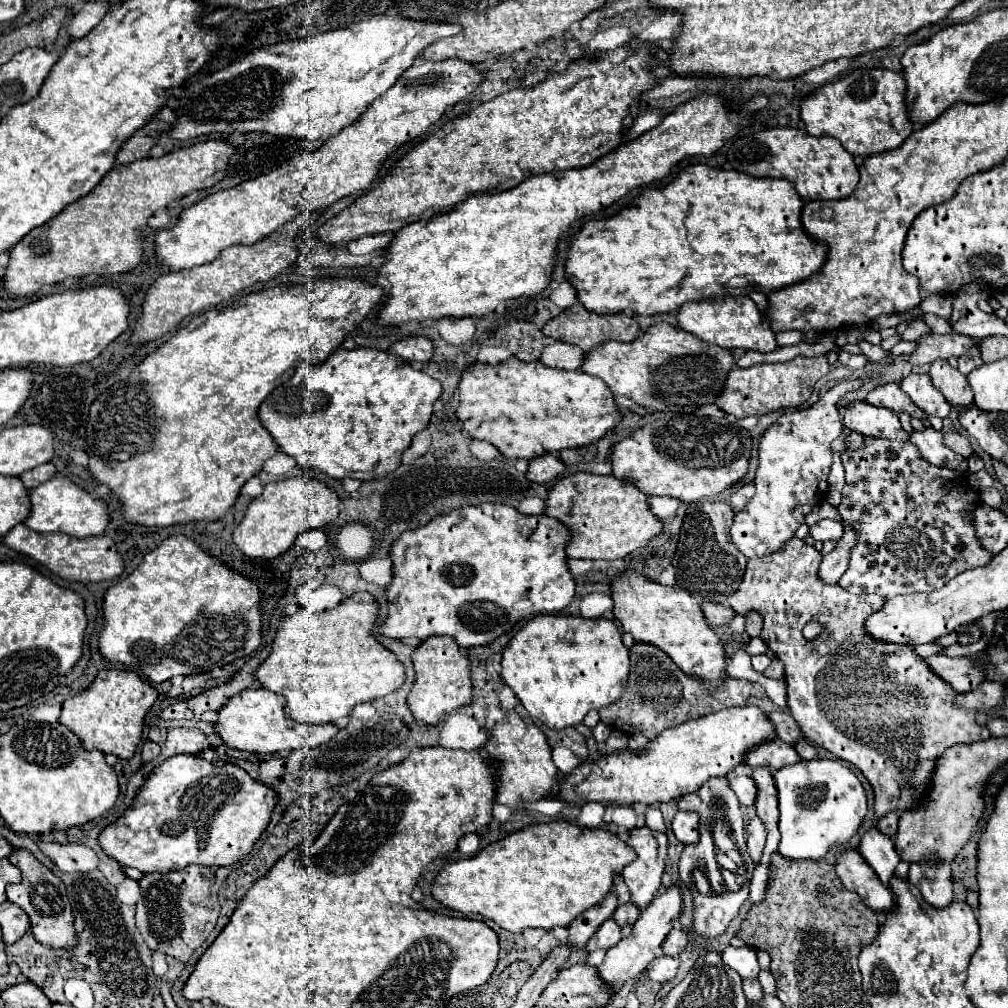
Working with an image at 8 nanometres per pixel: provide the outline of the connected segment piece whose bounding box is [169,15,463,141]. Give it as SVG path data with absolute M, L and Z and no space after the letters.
M373 15L359 23L351 23L343 29L327 31L321 35L305 37L299 41L285 41L277 45L261 47L249 53L245 59L231 63L229 67L189 83L185 93L173 97L169 107L177 113L177 121L171 129L175 139L193 139L209 133L273 133L279 137L297 139L327 139L337 135L343 127L355 123L361 113L379 99L405 69L411 67L413 59L433 41L461 33L463 27L457 23L427 23L407 19L403 15Z

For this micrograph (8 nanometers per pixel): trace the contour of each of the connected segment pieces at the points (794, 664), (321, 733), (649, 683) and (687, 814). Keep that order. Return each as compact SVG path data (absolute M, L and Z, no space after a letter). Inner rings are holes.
M789 539L777 553L763 559L749 559L743 583L729 603L731 607L741 605L741 615L749 615L751 611L761 613L765 621L761 639L785 665L787 707L793 719L811 743L825 747L839 759L845 759L863 771L875 791L877 817L891 811L903 813L919 809L929 797L925 791L931 787L935 763L945 749L955 743L989 739L991 733L987 725L979 725L975 721L977 711L963 711L961 707L955 707L955 699L961 693L949 683L943 683L937 675L931 675L931 671L927 671L927 663L923 663L923 659L915 653L915 647L907 643L879 643L879 639L871 639L871 635L863 631L867 617L879 611L887 599L877 595L851 597L849 591L839 587L839 583L825 585L817 575L821 559L823 553L807 545L803 539ZM809 621L823 625L823 635L805 639L801 631Z
M263 687L259 689L245 689L239 695L231 697L227 705L219 711L217 731L229 747L253 753L277 753L283 749L303 749L303 747L319 747L325 745L339 733L339 727L333 723L323 725L307 725L295 723L287 719L285 713L285 699L283 695L275 695Z
M637 643L635 647L629 649L631 657L631 673L629 681L625 687L623 697L619 703L603 707L599 711L601 721L611 729L617 729L625 735L645 735L647 739L655 739L663 729L681 725L689 719L703 717L707 713L715 713L717 709L725 707L739 707L745 705L749 695L751 695L751 683L745 679L727 679L723 687L715 691L715 695L707 693L699 679L693 679L685 675L671 659L667 653L659 651L653 645L647 643Z
M679 811L673 819L671 829L675 837L685 845L699 841L699 817L693 811Z

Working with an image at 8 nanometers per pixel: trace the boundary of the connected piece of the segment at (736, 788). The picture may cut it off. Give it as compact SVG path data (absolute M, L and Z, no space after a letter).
M741 775L741 777L733 777L731 779L731 789L733 793L737 795L739 803L745 805L745 807L753 807L755 803L755 795L757 795L757 787L755 787L755 781L747 775Z

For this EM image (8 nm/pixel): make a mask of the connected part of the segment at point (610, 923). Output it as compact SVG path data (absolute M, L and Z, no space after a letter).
M607 919L599 931L589 939L589 943L585 945L587 953L591 951L597 951L597 949L611 949L613 945L617 945L621 941L621 927L613 921L613 919Z

